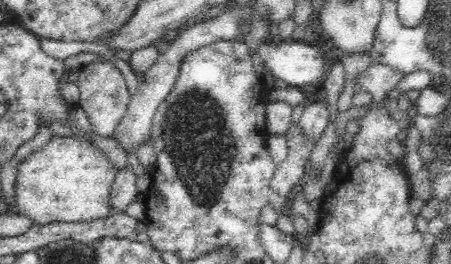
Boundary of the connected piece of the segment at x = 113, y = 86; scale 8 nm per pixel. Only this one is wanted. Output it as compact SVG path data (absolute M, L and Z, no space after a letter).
M99 61L83 66L78 74L77 85L81 92L77 106L86 113L90 129L100 136L112 137L130 102L126 81L118 78L118 73L119 69L112 62Z

